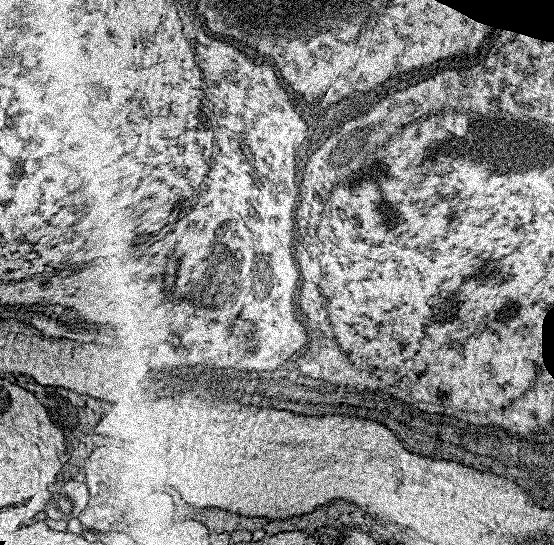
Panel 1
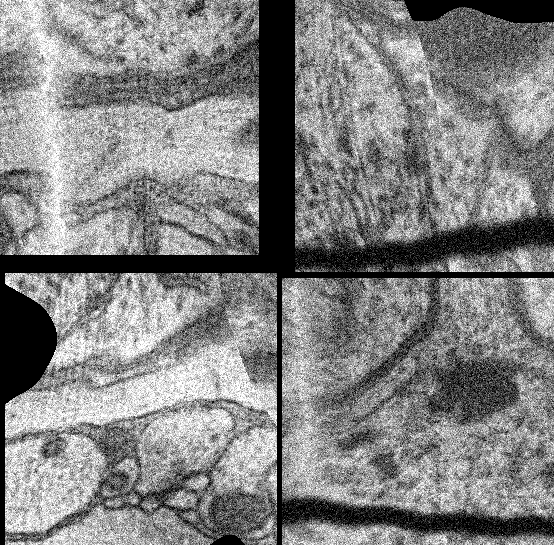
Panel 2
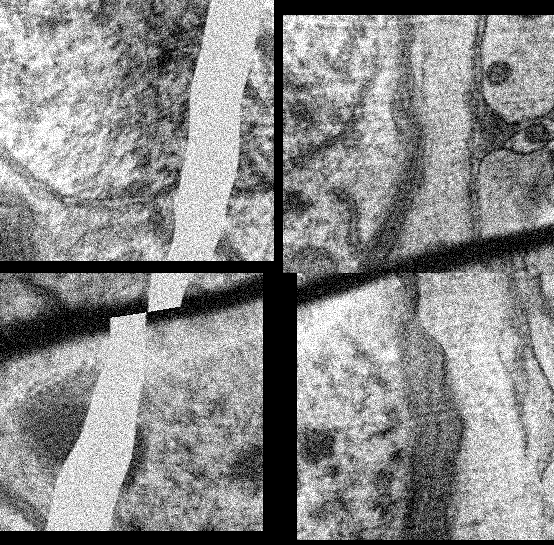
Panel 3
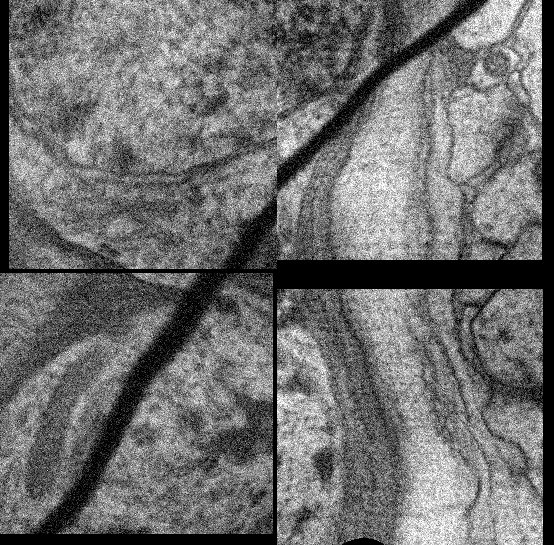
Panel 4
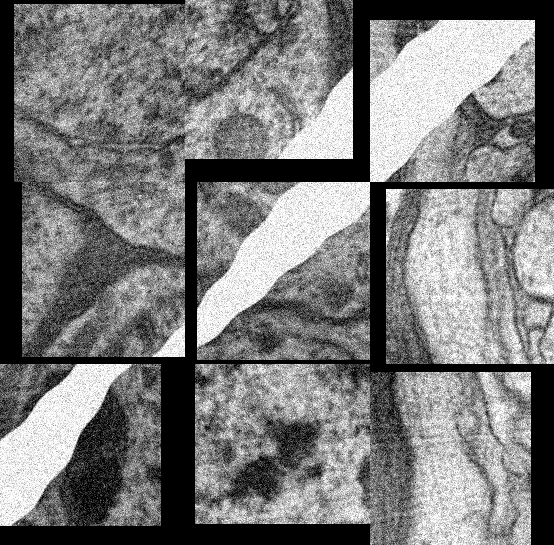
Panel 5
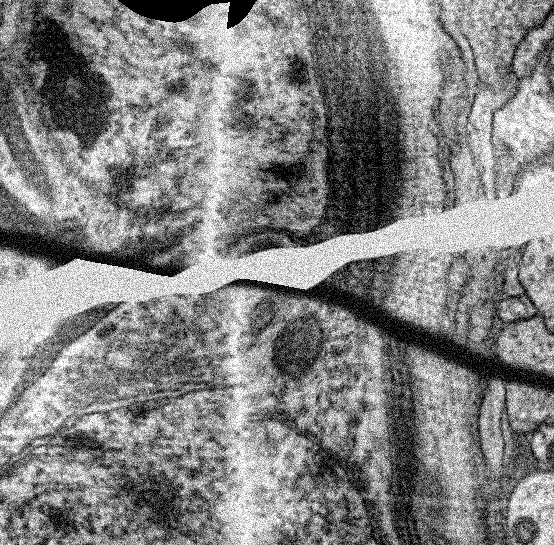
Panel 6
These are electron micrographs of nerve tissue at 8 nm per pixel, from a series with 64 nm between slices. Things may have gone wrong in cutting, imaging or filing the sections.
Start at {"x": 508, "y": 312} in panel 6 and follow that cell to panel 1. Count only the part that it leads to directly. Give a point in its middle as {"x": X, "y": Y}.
{"x": 221, "y": 543}

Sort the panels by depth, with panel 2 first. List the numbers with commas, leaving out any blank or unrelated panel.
2, 1, 3, 5, 4, 6

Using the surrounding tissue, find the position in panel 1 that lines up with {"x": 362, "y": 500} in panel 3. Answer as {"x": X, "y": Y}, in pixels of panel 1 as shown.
{"x": 488, "y": 356}

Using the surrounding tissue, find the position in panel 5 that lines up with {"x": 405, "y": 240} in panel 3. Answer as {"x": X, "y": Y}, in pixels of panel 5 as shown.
{"x": 427, "y": 213}

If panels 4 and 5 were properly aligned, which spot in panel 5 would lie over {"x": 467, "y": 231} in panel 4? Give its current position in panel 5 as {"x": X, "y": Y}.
{"x": 514, "y": 288}

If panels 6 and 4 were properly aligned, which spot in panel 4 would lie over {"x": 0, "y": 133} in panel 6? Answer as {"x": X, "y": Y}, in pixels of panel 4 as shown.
{"x": 42, "y": 411}

